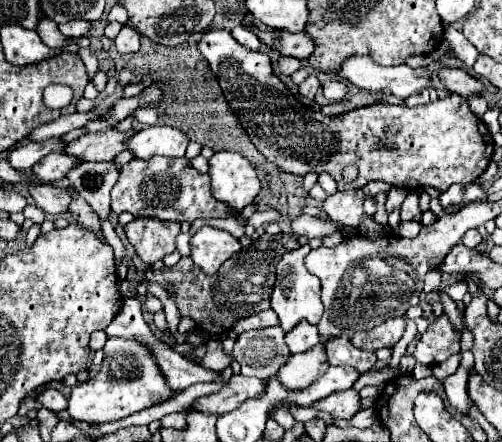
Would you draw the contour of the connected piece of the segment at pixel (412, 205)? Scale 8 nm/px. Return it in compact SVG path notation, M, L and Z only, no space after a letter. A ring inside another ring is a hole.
M408 192L406 200L400 206L400 216L402 216L402 220L416 220L416 222L420 222L422 212L418 208L418 194L416 192Z

